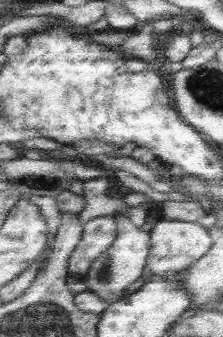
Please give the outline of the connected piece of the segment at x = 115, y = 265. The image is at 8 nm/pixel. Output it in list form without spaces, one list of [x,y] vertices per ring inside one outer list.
[[[113,211],[111,215],[117,219],[118,238],[105,253],[97,256],[85,279],[88,290],[98,293],[103,301],[109,303],[107,307],[123,300],[128,295],[127,289],[137,283],[137,279],[149,275],[148,261],[152,250],[151,232],[135,227],[133,220],[124,213]]]

